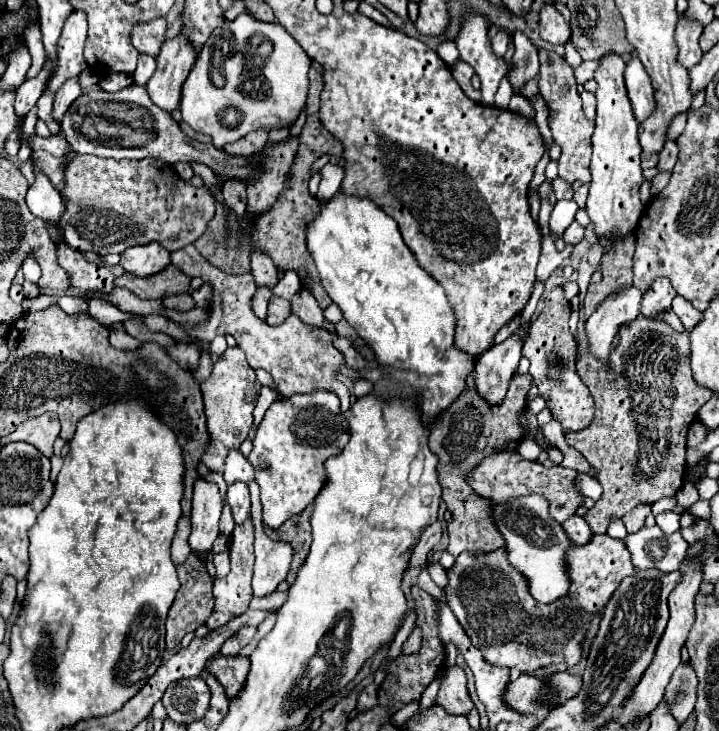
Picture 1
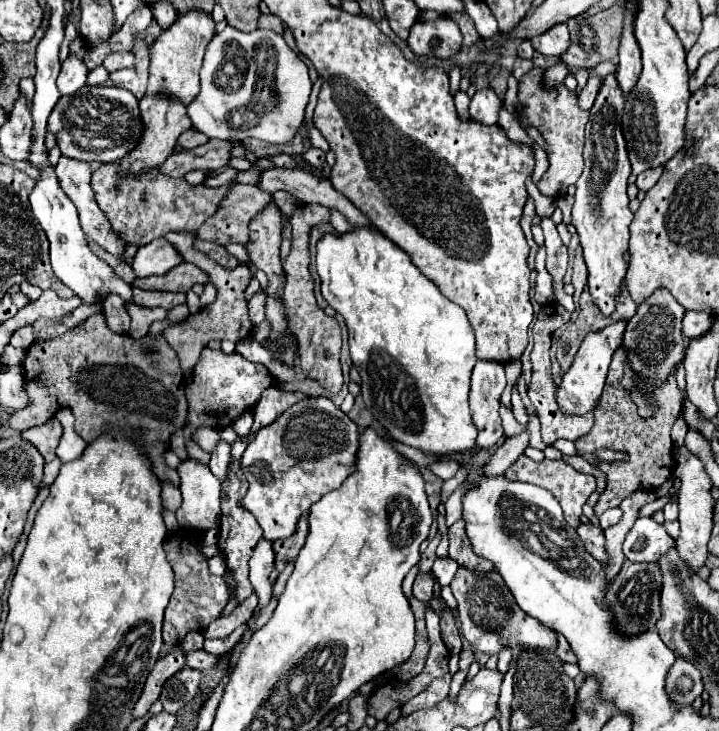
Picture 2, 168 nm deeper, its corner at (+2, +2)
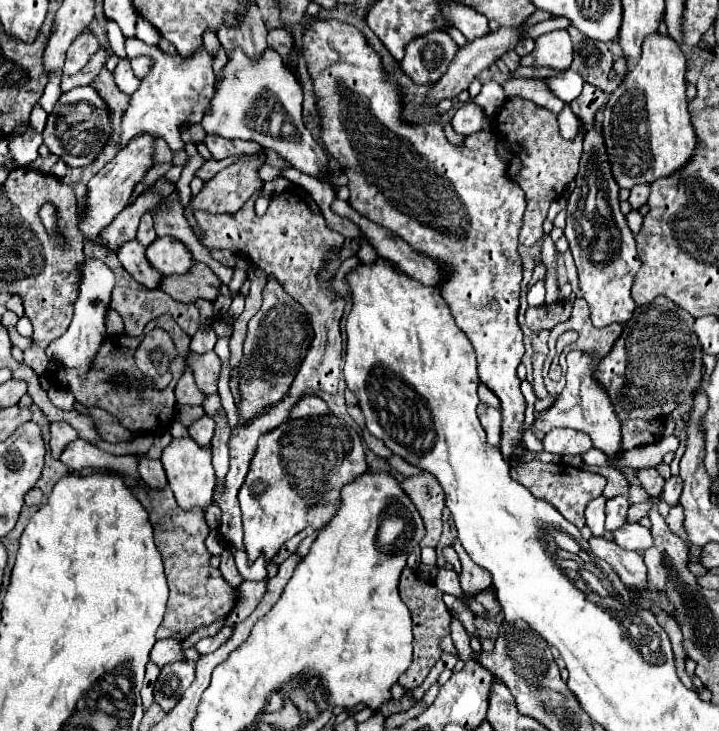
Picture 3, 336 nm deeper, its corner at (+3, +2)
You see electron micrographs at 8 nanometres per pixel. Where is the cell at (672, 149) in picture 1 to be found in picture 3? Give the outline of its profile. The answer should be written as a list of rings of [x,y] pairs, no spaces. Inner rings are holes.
[[[637,185],[637,189],[631,189],[631,197],[629,197],[631,207],[639,209],[641,205],[645,205],[647,197],[649,197],[649,191],[651,191],[651,185]]]

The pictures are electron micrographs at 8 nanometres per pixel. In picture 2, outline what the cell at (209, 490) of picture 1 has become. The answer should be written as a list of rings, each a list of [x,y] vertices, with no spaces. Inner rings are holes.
[[[184,459],[176,471],[180,475],[182,491],[182,505],[176,513],[180,527],[196,531],[218,527],[220,481],[210,473],[208,465],[196,459]]]

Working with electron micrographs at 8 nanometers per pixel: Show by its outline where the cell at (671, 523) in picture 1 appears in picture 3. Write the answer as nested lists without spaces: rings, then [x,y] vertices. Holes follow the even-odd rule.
[[[671,477],[665,481],[665,489],[663,489],[663,501],[669,507],[675,507],[679,503],[679,495],[681,495],[681,479],[679,477]]]

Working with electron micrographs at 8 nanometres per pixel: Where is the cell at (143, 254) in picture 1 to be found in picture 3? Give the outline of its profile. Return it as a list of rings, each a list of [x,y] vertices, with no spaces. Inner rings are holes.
[[[159,237],[147,247],[147,261],[153,269],[157,269],[161,275],[173,275],[173,273],[185,273],[193,265],[193,257],[181,241],[173,237]]]

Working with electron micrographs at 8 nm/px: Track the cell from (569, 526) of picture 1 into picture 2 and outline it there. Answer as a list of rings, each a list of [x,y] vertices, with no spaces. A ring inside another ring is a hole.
[[[586,523],[586,525],[580,525],[576,531],[578,531],[580,539],[584,541],[586,551],[588,551],[592,557],[596,557],[598,561],[608,563],[608,555],[606,555],[606,539],[604,539],[602,529],[596,527],[596,525],[592,525],[592,523]]]

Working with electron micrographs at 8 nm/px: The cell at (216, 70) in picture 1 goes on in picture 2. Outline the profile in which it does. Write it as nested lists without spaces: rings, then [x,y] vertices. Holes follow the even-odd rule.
[[[226,27],[210,41],[200,71],[200,83],[202,89],[198,97],[188,105],[192,125],[200,133],[224,141],[246,141],[254,137],[272,145],[294,139],[304,123],[312,89],[308,67],[286,45],[282,35],[266,29],[242,33],[234,27]]]

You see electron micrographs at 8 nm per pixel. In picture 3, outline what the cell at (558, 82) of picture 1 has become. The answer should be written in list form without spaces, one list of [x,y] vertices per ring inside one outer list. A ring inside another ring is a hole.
[[[511,97],[505,101],[499,115],[493,119],[493,129],[507,141],[521,141],[525,145],[525,155],[521,155],[523,169],[517,177],[517,183],[527,195],[525,209],[525,229],[519,233],[519,243],[531,247],[543,237],[543,221],[553,199],[561,197],[565,187],[575,179],[581,157],[583,135],[577,133],[575,139],[563,139],[557,125],[557,115],[545,107],[535,105],[523,97]]]

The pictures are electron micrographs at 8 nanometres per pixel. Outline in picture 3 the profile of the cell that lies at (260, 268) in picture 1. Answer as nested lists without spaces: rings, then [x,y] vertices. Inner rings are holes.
[[[269,275],[267,285],[263,289],[263,305],[257,311],[257,315],[249,321],[241,369],[237,369],[243,397],[239,411],[241,425],[245,425],[247,419],[255,417],[263,407],[275,405],[287,395],[311,339],[313,329],[309,325],[305,309],[299,303],[295,303],[293,297],[289,297],[285,287],[277,279]]]

